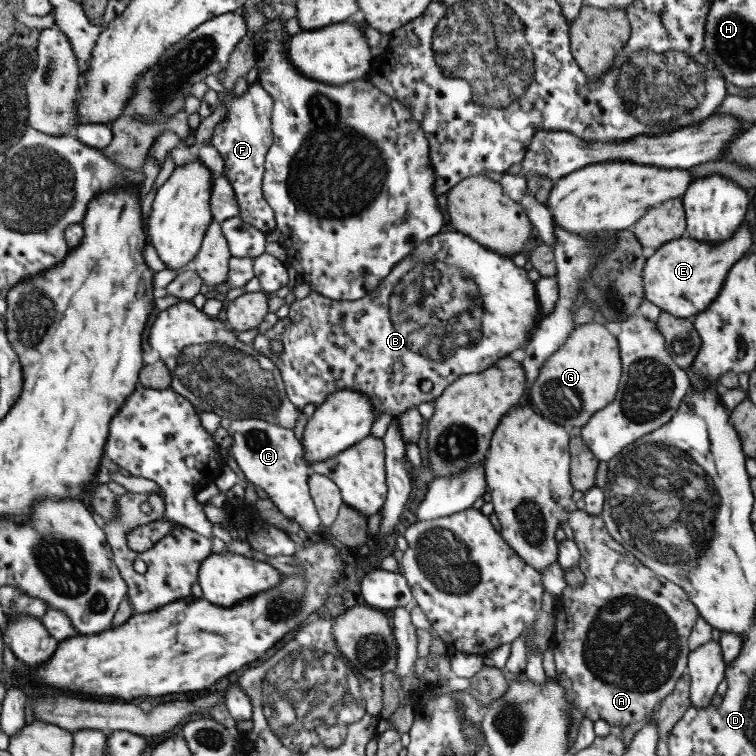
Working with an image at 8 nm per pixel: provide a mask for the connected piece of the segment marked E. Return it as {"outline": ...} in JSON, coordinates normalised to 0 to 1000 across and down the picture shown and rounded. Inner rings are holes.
{"outline":[[[988,288],[967,315],[946,323],[925,320],[905,311],[865,329],[848,358],[852,394],[888,418],[915,421],[933,410],[948,392],[967,351],[983,336],[996,332],[996,308],[996,299]]]}

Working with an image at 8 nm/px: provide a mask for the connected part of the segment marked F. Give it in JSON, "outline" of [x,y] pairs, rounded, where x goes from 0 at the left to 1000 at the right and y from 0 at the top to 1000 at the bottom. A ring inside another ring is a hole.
{"outline":[[[339,104],[328,112],[320,127],[308,127],[307,119],[299,119],[298,146],[300,148],[295,157],[282,168],[278,189],[290,202],[295,216],[295,233],[303,239],[315,270],[315,286],[327,298],[335,299],[339,304],[351,310],[365,302],[361,279],[351,267],[345,254],[347,230],[349,226],[349,206],[353,197],[360,192],[360,177],[357,173],[358,126],[343,114]]]}

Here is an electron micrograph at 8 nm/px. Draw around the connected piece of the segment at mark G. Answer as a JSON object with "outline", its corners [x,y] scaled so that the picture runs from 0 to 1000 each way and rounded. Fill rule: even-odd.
{"outline":[[[783,425],[761,431],[750,452],[716,481],[713,500],[700,513],[700,526],[713,548],[753,570],[758,563],[771,563],[776,553],[803,537],[819,511],[820,474],[815,447],[800,437],[798,427]]]}

